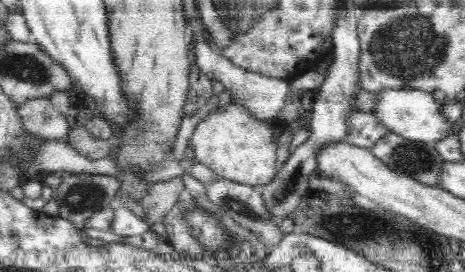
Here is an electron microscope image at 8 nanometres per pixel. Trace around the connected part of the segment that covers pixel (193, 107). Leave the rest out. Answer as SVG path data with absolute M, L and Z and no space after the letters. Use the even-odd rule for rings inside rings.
M189 37L189 48L188 57L190 60L189 68L189 80L188 80L188 92L184 98L183 116L193 116L196 112L201 110L202 106L211 98L212 79L207 73L201 71L196 64L194 58L194 47L192 46L192 37Z

